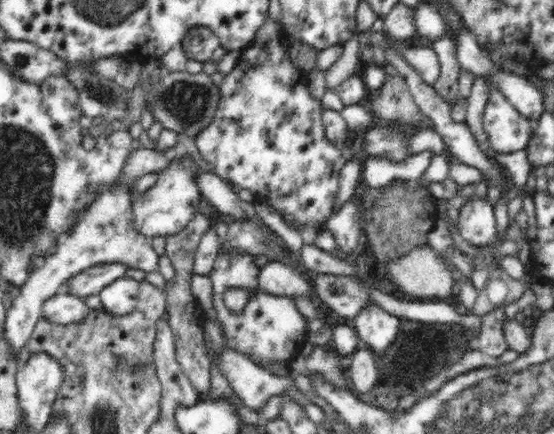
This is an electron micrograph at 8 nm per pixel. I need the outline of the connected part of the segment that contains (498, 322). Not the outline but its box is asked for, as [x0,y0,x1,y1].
[476,305,510,357]

